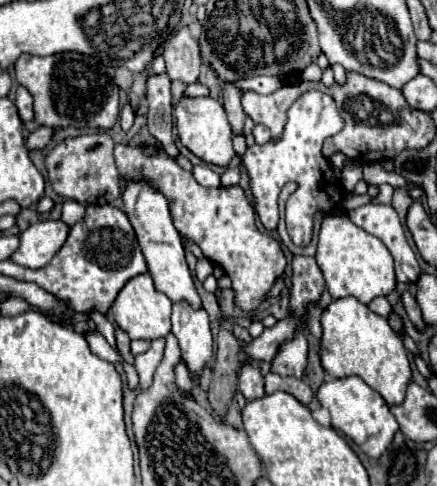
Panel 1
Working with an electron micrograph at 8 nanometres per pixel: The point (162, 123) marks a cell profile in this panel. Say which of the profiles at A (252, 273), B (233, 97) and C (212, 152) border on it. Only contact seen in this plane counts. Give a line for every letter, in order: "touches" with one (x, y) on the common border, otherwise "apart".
A: touches (167, 154)
B: apart
C: touches (172, 114)

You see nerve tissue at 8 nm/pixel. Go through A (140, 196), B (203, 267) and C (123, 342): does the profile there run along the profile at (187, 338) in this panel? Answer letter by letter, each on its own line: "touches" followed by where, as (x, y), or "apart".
A: touches (188, 304)
B: apart
C: apart

